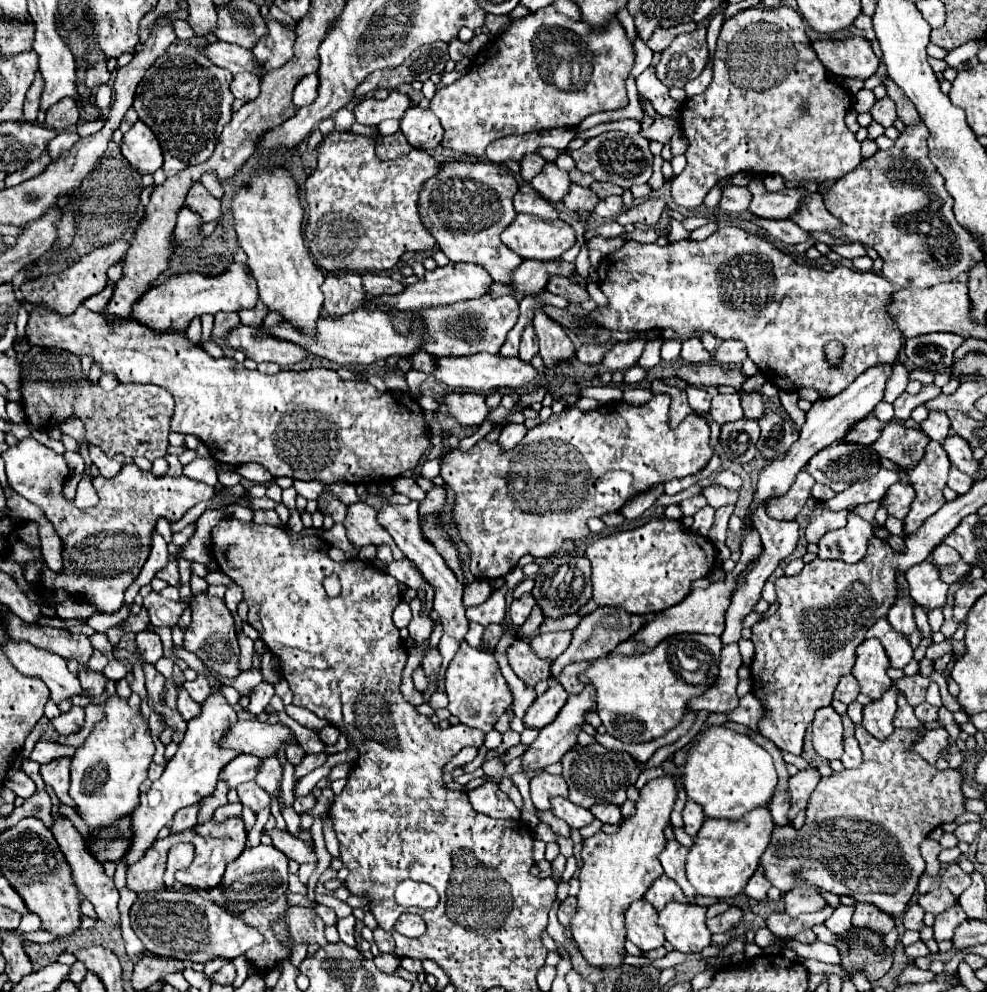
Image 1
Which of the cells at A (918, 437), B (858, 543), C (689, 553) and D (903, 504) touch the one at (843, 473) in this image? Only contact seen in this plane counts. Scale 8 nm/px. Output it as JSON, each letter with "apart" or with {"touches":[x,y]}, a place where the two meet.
{"A":{"touches":[875,450]},"B":"apart","C":"apart","D":"apart"}

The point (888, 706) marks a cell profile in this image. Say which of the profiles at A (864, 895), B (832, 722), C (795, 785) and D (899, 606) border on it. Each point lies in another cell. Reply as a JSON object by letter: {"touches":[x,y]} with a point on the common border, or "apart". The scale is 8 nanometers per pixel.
{"A":{"touches":[875,736]},"B":"apart","C":"apart","D":"apart"}

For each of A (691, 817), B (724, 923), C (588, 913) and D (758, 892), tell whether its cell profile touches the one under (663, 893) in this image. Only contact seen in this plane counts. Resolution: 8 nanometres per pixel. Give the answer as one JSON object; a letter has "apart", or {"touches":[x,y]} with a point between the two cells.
{"A":"apart","B":"apart","C":{"touches":[651,884]},"D":"apart"}

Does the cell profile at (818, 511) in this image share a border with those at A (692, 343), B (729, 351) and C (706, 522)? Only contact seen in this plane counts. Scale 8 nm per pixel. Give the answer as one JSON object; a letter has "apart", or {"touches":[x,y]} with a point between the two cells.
{"A":"apart","B":"apart","C":"apart"}

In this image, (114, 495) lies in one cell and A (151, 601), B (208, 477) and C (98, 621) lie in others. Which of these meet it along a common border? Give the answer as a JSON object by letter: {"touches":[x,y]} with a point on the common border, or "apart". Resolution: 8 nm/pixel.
{"A":"apart","B":{"touches":[199,480]},"C":{"touches":[111,613]}}

